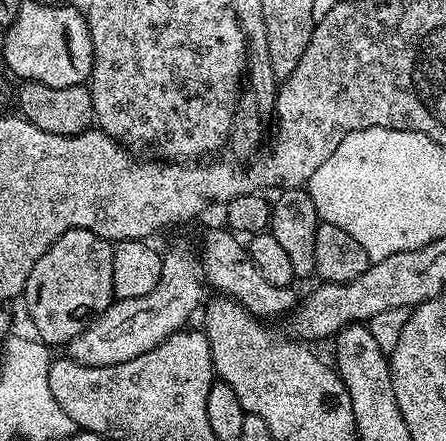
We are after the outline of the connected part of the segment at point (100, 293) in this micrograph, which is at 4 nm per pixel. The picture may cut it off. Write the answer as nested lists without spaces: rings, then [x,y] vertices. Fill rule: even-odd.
[[[67,230],[54,244],[49,247],[47,254],[35,262],[31,274],[25,283],[23,301],[29,311],[29,320],[38,337],[50,346],[68,345],[75,339],[92,320],[96,320],[102,312],[109,309],[115,297],[113,295],[113,283],[111,282],[111,262],[113,261],[113,244],[108,240],[91,234],[91,230]]]

